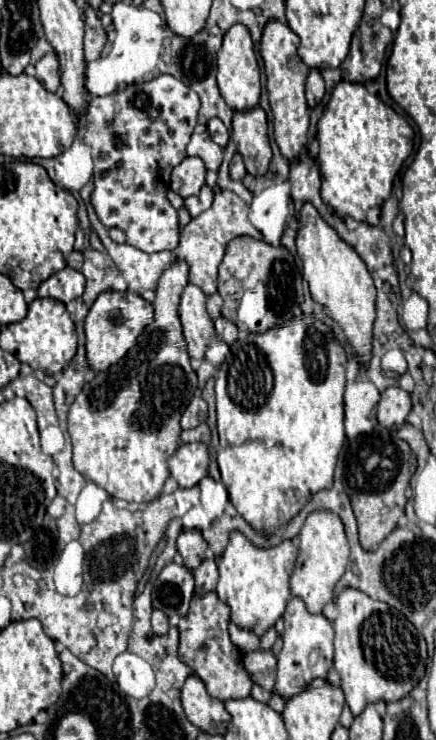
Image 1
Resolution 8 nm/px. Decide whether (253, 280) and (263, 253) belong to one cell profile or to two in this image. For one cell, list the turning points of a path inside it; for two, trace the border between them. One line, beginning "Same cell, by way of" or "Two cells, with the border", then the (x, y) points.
Same cell, by way of (261, 267)

